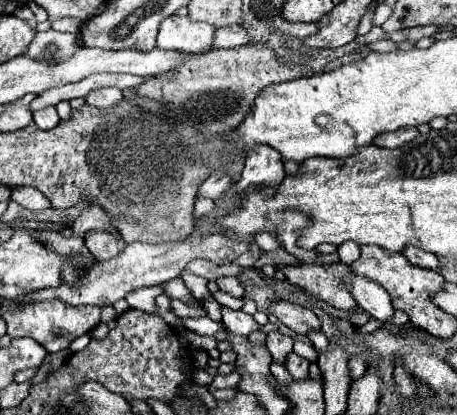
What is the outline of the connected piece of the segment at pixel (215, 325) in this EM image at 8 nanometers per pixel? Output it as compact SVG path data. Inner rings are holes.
M204 316L204 318L184 318L184 320L180 320L178 326L184 326L184 328L188 328L188 330L200 334L200 336L216 336L218 332L224 330L222 322L214 322L208 316Z

